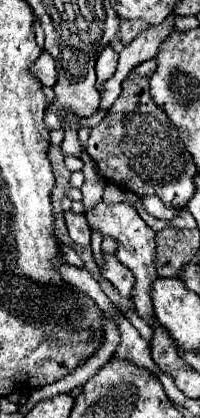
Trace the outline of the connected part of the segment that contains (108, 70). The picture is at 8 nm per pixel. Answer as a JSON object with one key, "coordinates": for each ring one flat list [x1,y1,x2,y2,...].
{"coordinates":[[107,46,101,52,101,56,97,58,97,66,95,66,95,70,97,70,97,92,99,94,103,92,103,84,115,74,115,68,117,68,117,52,111,46]]}

